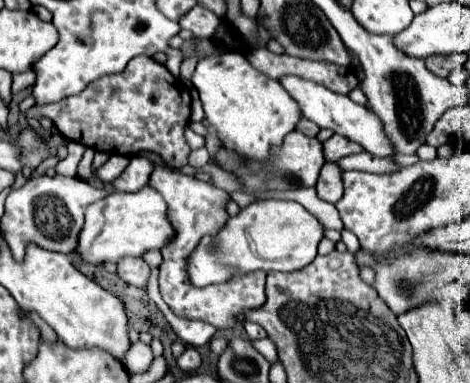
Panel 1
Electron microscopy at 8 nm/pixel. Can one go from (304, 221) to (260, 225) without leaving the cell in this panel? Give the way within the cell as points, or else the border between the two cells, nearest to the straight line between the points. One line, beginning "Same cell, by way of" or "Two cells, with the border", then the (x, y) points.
Same cell, by way of (282, 217)

